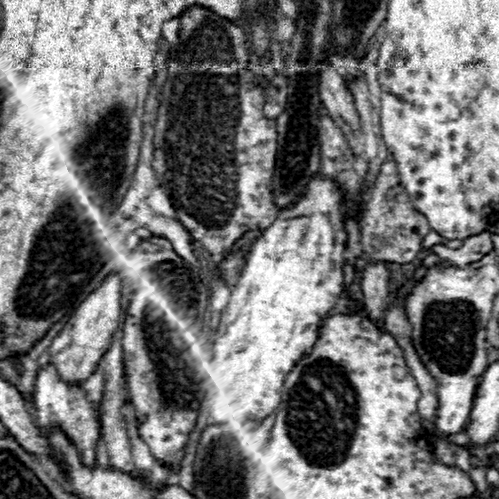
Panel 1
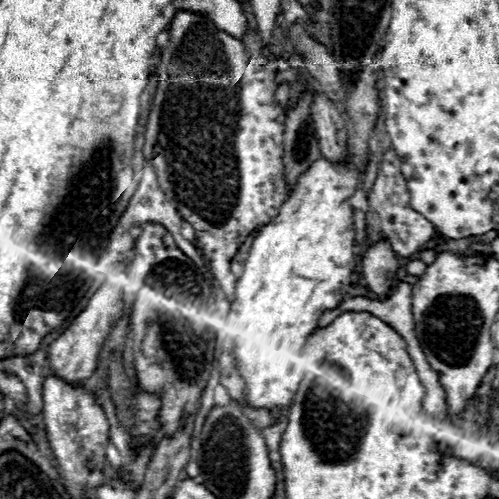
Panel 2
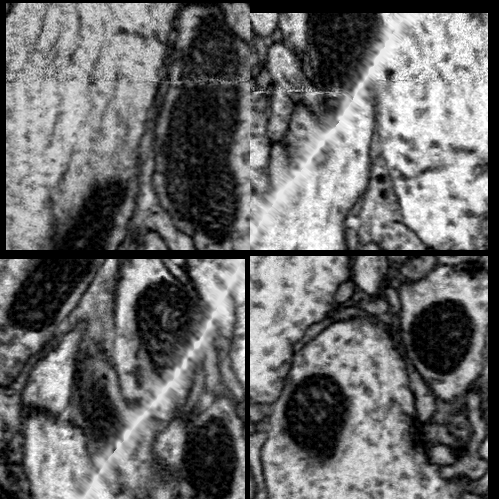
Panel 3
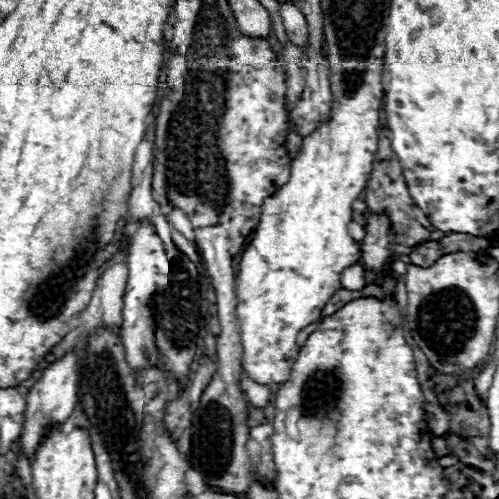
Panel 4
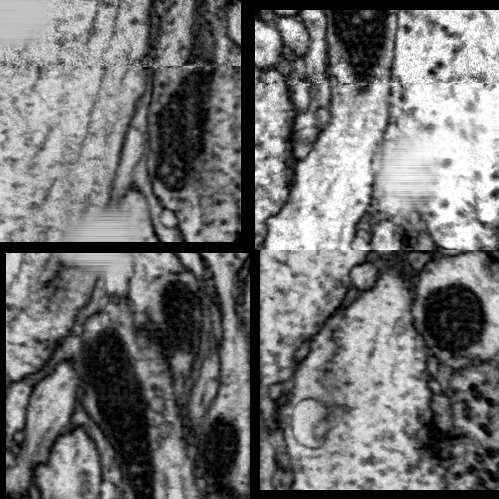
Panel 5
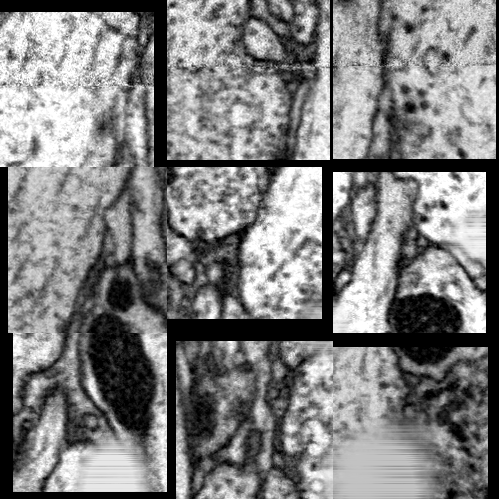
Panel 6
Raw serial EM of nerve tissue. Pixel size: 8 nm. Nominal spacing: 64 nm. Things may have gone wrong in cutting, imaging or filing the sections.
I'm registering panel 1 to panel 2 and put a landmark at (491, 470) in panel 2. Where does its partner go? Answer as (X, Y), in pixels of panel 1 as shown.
(476, 471)

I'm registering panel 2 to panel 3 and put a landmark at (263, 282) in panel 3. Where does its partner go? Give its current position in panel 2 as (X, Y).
(272, 271)

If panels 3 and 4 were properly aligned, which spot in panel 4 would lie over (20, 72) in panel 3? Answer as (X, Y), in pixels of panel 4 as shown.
(19, 76)

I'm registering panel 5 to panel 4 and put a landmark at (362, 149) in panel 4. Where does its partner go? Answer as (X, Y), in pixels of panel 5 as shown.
(367, 169)

